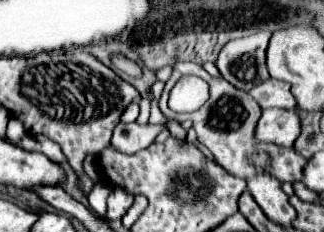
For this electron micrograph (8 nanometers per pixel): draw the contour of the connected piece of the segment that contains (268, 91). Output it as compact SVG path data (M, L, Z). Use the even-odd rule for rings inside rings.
M269 78L249 90L249 96L261 106L261 108L293 108L297 102L293 94L289 92L289 84L283 80Z

